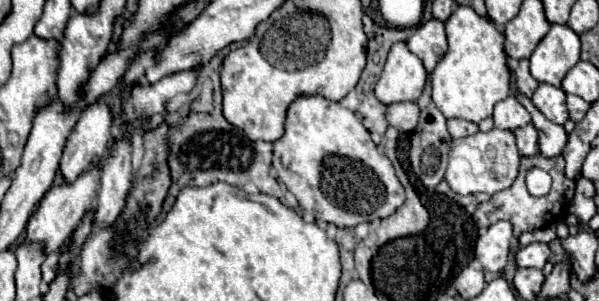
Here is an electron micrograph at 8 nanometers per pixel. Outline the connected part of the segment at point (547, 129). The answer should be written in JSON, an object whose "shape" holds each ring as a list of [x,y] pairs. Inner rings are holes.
{"shape":[[[512,76],[512,92],[514,92],[514,96],[524,104],[524,108],[526,108],[526,110],[530,112],[530,116],[532,116],[532,122],[534,122],[538,134],[540,134],[540,140],[538,140],[538,144],[540,144],[540,154],[542,154],[542,156],[548,156],[548,158],[558,156],[558,154],[566,148],[566,142],[568,142],[568,134],[566,134],[564,126],[558,126],[558,124],[552,124],[550,120],[546,120],[546,118],[534,108],[534,104],[530,102],[530,98],[520,96],[520,94],[516,92],[516,88],[514,88],[514,76]]]}

